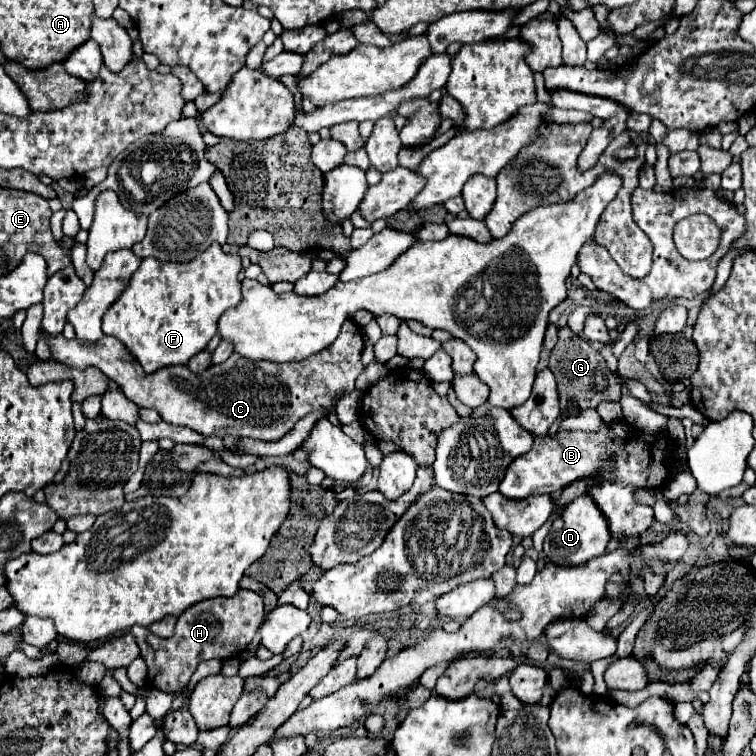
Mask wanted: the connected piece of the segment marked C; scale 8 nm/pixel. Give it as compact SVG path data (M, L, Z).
M346 320L330 348L324 348L318 356L310 356L310 360L300 360L298 364L266 364L264 360L242 360L242 356L232 354L226 362L210 366L206 372L196 374L196 378L186 366L168 366L154 374L144 374L138 360L134 360L126 346L112 336L104 336L98 344L78 338L66 340L62 334L46 338L58 362L80 370L96 366L114 380L136 406L158 410L164 422L186 426L202 436L218 438L234 436L262 442L280 440L306 414L318 410L334 412L334 394L338 390L350 394L358 374L364 370L360 362L364 340L360 328L352 320Z

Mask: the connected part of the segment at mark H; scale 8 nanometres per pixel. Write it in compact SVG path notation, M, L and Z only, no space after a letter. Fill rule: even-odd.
M238 590L232 598L202 600L202 604L194 604L194 608L188 608L178 618L176 634L172 638L158 638L148 628L136 626L132 634L136 636L140 656L148 666L148 686L168 694L182 692L202 660L228 660L230 656L246 650L246 646L254 640L262 618L262 598L252 590Z

